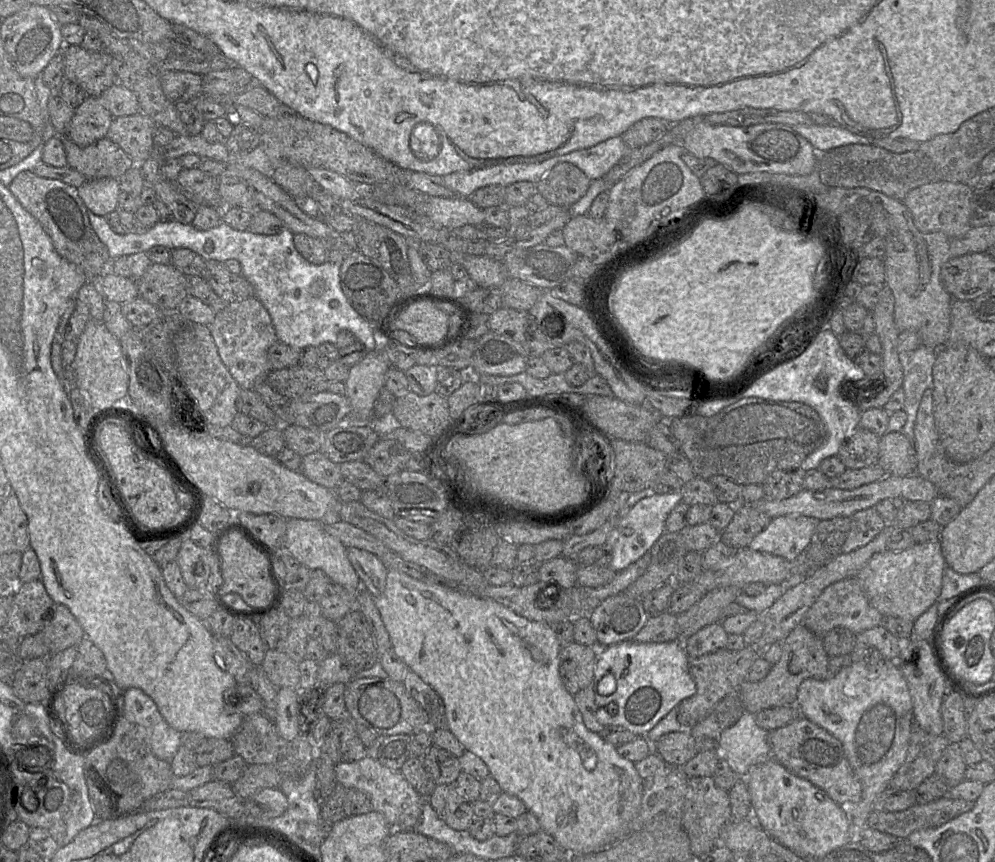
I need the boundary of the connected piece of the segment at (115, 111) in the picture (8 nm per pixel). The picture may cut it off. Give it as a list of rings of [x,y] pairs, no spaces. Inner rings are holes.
[[[121,83],[112,85],[97,96],[97,99],[114,117],[134,115],[141,112],[134,91]]]

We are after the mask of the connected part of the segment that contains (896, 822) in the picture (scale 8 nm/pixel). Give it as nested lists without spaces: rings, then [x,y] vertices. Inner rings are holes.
[[[941,797],[927,804],[914,804],[899,812],[873,810],[868,816],[866,826],[906,840],[916,830],[939,827],[971,810],[974,802]]]

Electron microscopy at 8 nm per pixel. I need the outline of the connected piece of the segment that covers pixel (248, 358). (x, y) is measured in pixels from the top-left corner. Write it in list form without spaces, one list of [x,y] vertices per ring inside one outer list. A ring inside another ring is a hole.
[[[256,297],[226,304],[215,312],[214,320],[208,325],[221,360],[241,389],[253,389],[260,381],[266,381],[269,372],[268,349],[278,341],[271,316]]]

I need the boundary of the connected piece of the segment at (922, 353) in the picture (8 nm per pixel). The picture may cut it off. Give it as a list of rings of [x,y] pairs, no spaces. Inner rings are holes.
[[[920,346],[912,351],[899,353],[899,361],[903,369],[905,402],[903,411],[907,415],[902,433],[912,442],[914,447],[914,427],[922,396],[933,386],[933,365],[938,349]]]

